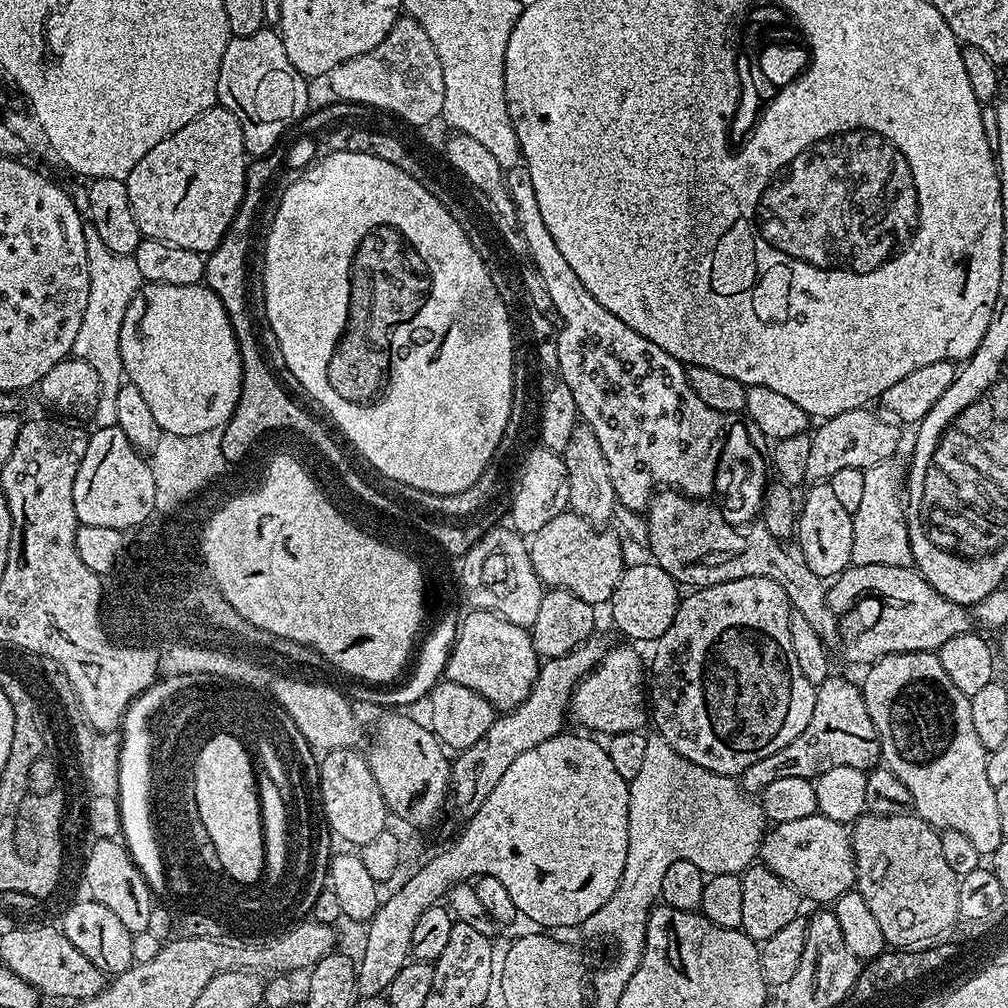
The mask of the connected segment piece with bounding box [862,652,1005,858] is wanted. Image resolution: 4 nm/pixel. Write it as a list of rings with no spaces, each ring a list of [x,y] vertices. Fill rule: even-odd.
[[[936,652],[890,654],[874,661],[865,672],[868,673],[865,674],[864,680],[862,679],[862,691],[866,702],[866,710],[870,710],[870,718],[880,735],[880,760],[883,767],[888,768],[898,778],[902,778],[906,790],[910,790],[915,815],[922,817],[926,823],[937,830],[949,828],[950,830],[958,830],[958,834],[966,834],[966,838],[970,838],[970,843],[978,849],[981,858],[990,858],[996,853],[998,846],[1002,846],[1005,837],[1002,834],[1002,825],[998,819],[996,788],[990,786],[990,781],[986,778],[986,762],[988,761],[989,749],[982,746],[982,741],[979,740],[978,733],[974,730],[974,718],[970,718],[970,698],[966,694],[962,694],[962,690],[958,690],[958,686],[954,686],[953,680],[946,675],[946,669],[942,667],[942,662]]]

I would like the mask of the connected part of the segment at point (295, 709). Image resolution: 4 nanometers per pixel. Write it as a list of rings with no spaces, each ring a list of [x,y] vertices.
[[[288,678],[271,692],[277,700],[278,708],[294,720],[306,742],[316,750],[333,748],[352,748],[356,740],[356,716],[348,705],[348,700],[336,688],[328,684],[311,684],[308,680]]]

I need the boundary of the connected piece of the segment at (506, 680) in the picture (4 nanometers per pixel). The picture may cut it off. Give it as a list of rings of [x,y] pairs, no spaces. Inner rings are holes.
[[[481,608],[468,610],[459,621],[456,641],[444,667],[444,676],[466,690],[482,694],[501,713],[517,708],[530,694],[540,672],[541,657],[536,655],[529,629],[514,626],[506,618]]]

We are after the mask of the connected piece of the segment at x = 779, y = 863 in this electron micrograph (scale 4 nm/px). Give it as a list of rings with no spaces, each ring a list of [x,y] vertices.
[[[819,814],[794,818],[794,822],[775,825],[760,843],[758,856],[765,868],[778,874],[778,878],[782,878],[788,884],[792,884],[794,890],[800,893],[805,901],[817,900],[820,903],[817,905],[820,906],[831,905],[842,894],[853,891],[856,883],[856,856],[852,852],[852,837],[849,829]]]

